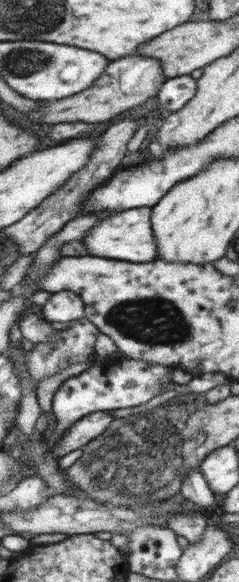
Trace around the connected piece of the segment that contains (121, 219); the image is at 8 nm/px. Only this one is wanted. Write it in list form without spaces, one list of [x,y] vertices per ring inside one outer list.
[[[131,208],[131,210],[117,212],[109,216],[109,220],[97,224],[97,228],[93,228],[93,232],[89,232],[89,236],[85,236],[83,240],[87,254],[105,256],[111,260],[127,260],[132,263],[150,262],[155,259],[157,252],[149,226],[149,212],[151,212],[149,208],[139,208],[139,210]]]

